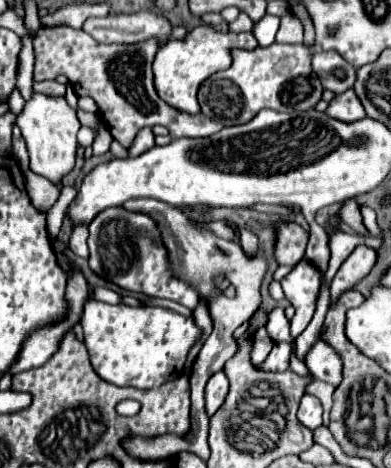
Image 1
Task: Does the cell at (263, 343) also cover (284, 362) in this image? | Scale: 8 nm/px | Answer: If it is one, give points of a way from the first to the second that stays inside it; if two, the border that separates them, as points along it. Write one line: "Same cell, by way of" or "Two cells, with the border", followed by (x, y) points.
Two cells, with the border (257, 365), (263, 364), (268, 359), (268, 356), (270, 355), (270, 352), (272, 351), (275, 342)

